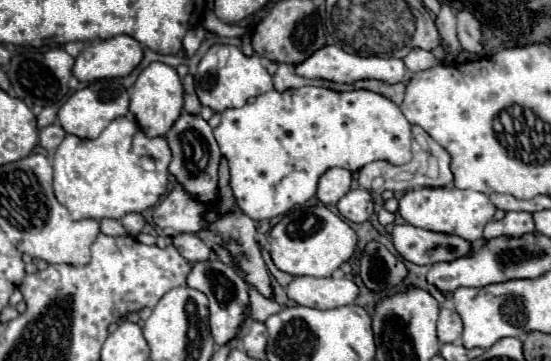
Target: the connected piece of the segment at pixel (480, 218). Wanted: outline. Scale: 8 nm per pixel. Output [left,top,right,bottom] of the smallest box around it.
[398,188,496,242]

